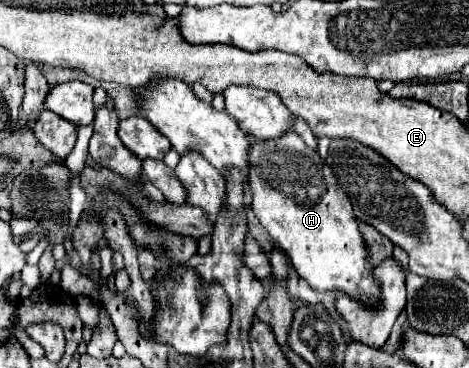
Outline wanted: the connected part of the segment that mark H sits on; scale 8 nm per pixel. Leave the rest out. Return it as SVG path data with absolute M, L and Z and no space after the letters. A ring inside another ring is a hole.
M287 131L277 139L253 143L249 149L249 177L247 185L251 189L251 209L269 231L273 243L291 257L295 271L315 289L315 291L343 291L365 303L375 303L377 283L367 263L367 247L359 233L359 221L353 215L353 205L345 191L337 187L329 165L319 157L319 153L305 145L305 141L295 133Z

